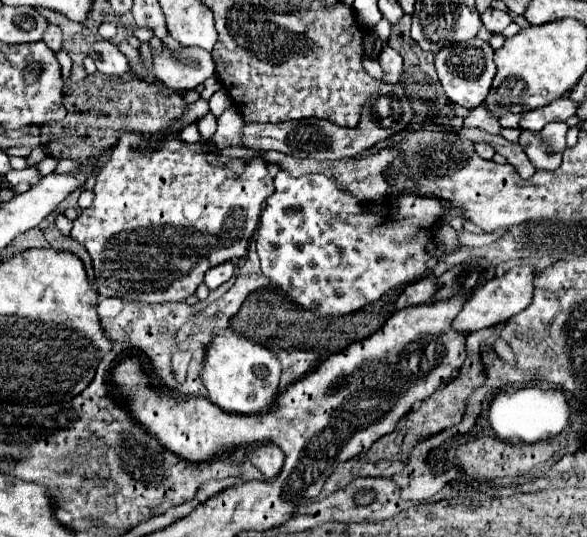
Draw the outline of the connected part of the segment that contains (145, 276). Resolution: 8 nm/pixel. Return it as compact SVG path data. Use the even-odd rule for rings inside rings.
M125 133L117 145L113 147L113 155L109 159L109 163L103 167L103 171L97 175L97 185L93 189L95 199L91 203L91 207L83 209L81 215L73 221L73 231L71 237L75 241L79 241L87 253L93 259L95 265L95 283L97 283L97 291L99 295L105 297L119 297L123 301L143 301L143 303L165 303L165 301L185 301L189 295L195 293L195 289L203 283L203 275L207 269L221 265L225 261L235 261L247 255L247 247L249 241L259 225L261 219L261 211L263 205L267 201L267 197L271 197L275 193L275 185L273 185L273 177L267 171L267 161L261 157L251 159L243 173L235 173L231 167L227 165L213 165L209 161L209 149L213 147L211 141L197 141L197 143L185 143L181 139L159 139L159 141L151 141L149 135L145 133Z

